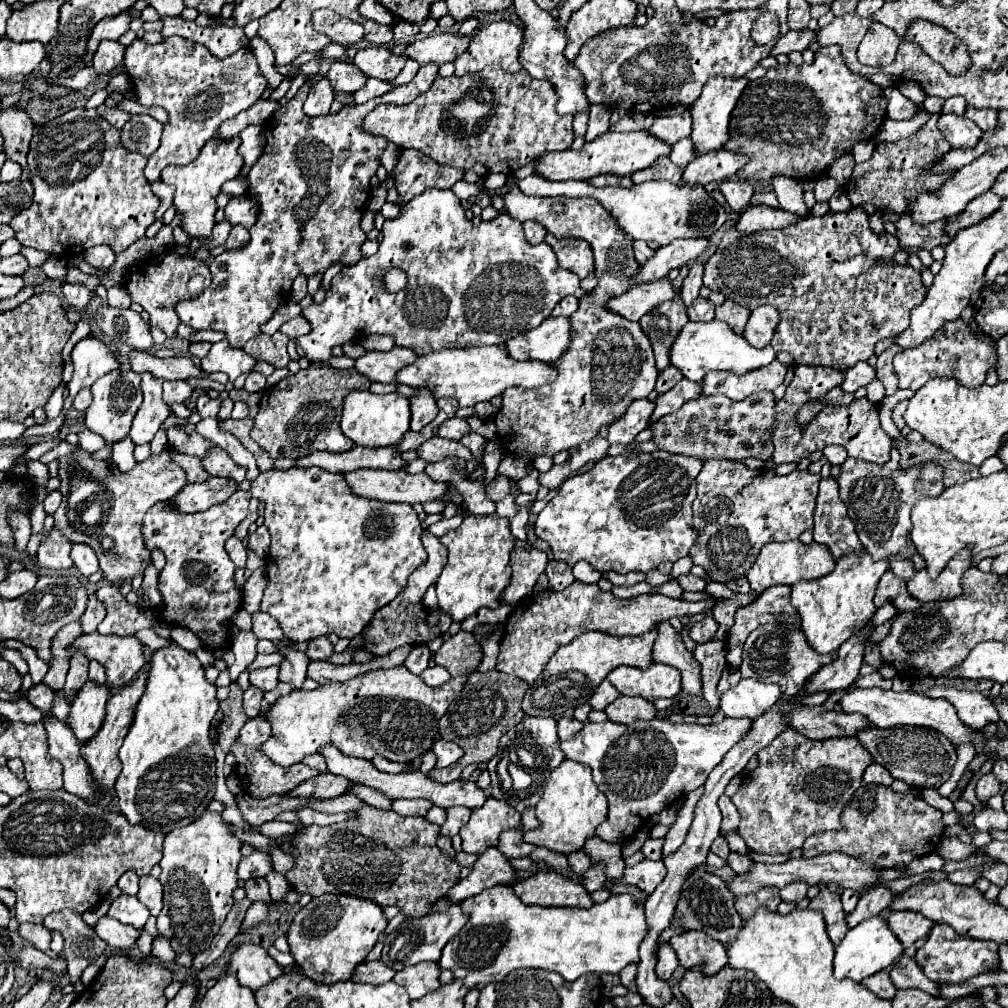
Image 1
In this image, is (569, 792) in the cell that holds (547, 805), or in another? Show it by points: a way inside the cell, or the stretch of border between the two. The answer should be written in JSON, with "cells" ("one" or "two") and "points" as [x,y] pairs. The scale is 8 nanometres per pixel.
{"cells":"one","points":[[558,798]]}

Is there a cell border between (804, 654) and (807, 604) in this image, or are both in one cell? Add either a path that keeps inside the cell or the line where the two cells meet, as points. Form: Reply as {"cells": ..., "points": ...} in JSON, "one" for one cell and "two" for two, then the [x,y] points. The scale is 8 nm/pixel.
{"cells":"two","points":[[800,627],[804,631],[805,639],[808,639],[809,647],[812,647],[813,651],[819,652],[821,655],[827,654],[828,652],[837,651]]}

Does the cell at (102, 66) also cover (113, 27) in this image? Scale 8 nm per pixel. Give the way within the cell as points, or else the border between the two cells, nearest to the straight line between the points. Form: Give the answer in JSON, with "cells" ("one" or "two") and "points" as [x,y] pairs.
{"cells":"two","points":[[92,59],[102,40],[108,39],[118,41]]}

